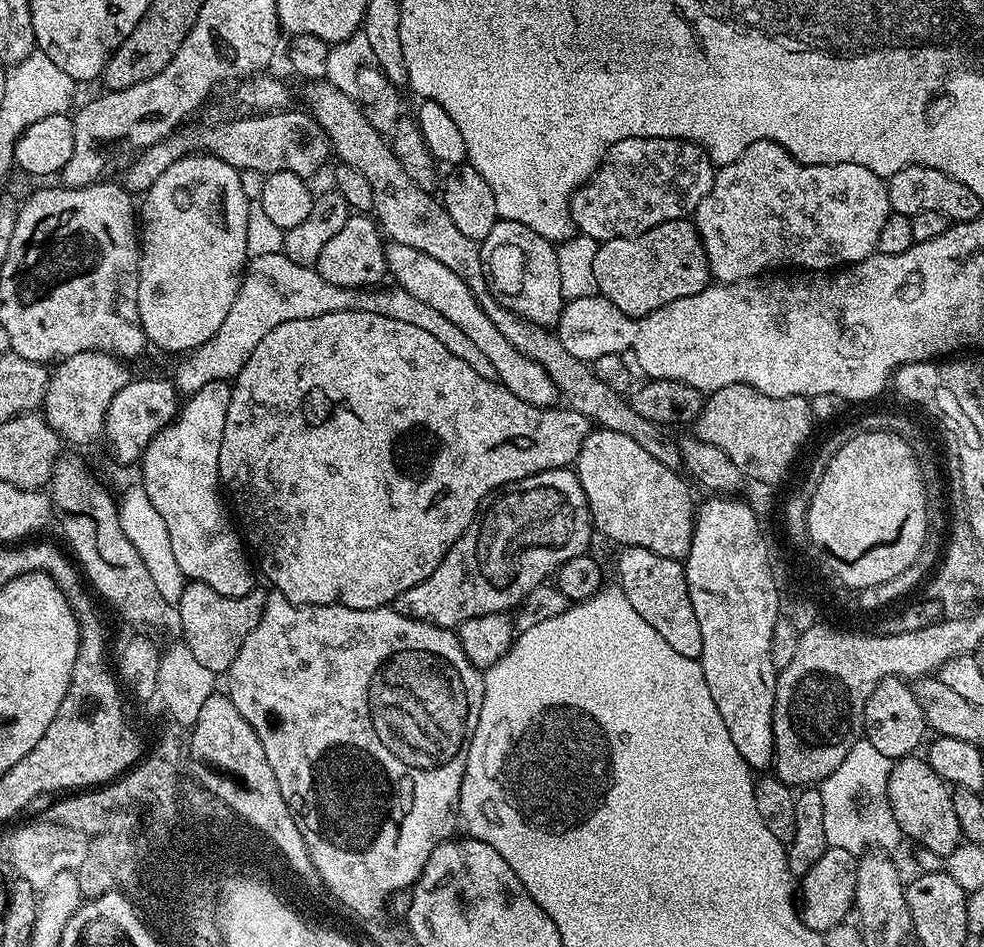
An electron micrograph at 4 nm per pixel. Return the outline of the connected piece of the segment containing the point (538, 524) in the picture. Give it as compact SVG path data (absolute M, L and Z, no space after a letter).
M567 467L535 472L518 482L510 482L504 488L497 488L487 497L462 538L458 538L458 542L450 546L442 562L438 562L434 574L418 582L418 586L398 594L394 607L403 616L429 620L440 628L453 630L458 629L466 619L495 612L508 612L515 609L524 596L534 590L534 586L545 583L564 563L587 553L592 536L594 537L594 525L588 509L588 499L575 471Z

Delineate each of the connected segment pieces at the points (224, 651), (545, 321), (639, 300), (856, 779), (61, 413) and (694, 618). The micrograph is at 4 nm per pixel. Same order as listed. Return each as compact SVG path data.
M197 580L185 583L178 605L183 643L208 670L215 674L227 673L234 658L238 658L238 650L242 650L242 642L246 642L250 630L258 626L265 603L265 593L259 590L245 596L227 596L218 594L218 590L210 590L210 586Z
M497 219L494 230L479 241L479 246L488 289L496 295L496 301L539 328L555 329L566 303L558 274L557 245L542 234L534 234L522 222Z
M688 218L662 222L637 236L603 241L594 254L593 268L597 293L633 318L650 314L678 298L698 294L712 280L706 250L695 223Z
M861 738L846 754L838 773L840 796L835 792L833 781L819 785L823 802L823 822L829 847L850 850L854 854L865 850L893 851L902 833L894 819L889 800L889 774L892 773L893 761L879 753L866 739Z
M83 352L59 361L48 377L48 393L42 405L44 421L59 434L61 441L68 443L69 440L72 444L99 441L104 432L106 410L110 402L114 402L114 394L129 382L128 368L125 361L108 352Z
M624 546L619 552L615 579L626 594L630 606L634 606L641 618L654 626L654 630L658 630L668 645L678 650L678 654L699 660L702 654L702 630L698 626L698 614L694 614L694 606L690 602L683 563L645 548Z

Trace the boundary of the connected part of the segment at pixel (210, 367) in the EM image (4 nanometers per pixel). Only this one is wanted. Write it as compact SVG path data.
M283 251L264 254L247 261L246 267L240 277L240 289L234 298L234 306L230 306L230 314L226 314L222 326L200 348L193 348L183 357L184 360L176 368L174 383L181 393L191 394L198 391L206 382L215 380L231 381L242 370L246 358L274 330L274 326L282 326L282 322L294 322L298 318L318 318L322 314L335 312L369 312L382 314L386 318L398 318L398 322L410 322L410 326L418 326L426 330L450 354L458 354L482 378L495 380L497 370L491 361L479 349L474 347L474 342L450 322L450 318L442 318L438 310L426 306L426 302L418 302L414 294L406 294L399 286L384 289L376 286L371 290L334 286L334 282L326 282L322 274L316 272L315 267L307 264L295 264L290 258L284 256Z

